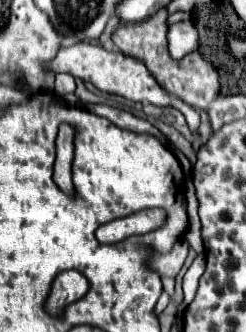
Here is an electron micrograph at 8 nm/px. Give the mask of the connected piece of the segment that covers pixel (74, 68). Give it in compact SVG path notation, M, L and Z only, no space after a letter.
M79 42L79 44L73 44L69 48L59 48L57 56L45 64L45 70L47 72L53 72L53 74L59 74L59 72L67 72L75 78L81 78L85 82L91 82L95 88L103 90L103 92L109 92L109 94L119 94L127 100L133 100L133 102L151 102L151 104L161 104L161 106L171 106L171 108L177 108L189 128L193 132L197 132L199 128L199 112L189 106L189 104L183 104L179 98L173 98L169 96L161 86L159 82L153 78L153 74L145 68L145 64L133 56L127 56L127 54L121 54L121 52L113 52L113 50L105 50L103 46L93 46L93 44L85 44L85 42Z

